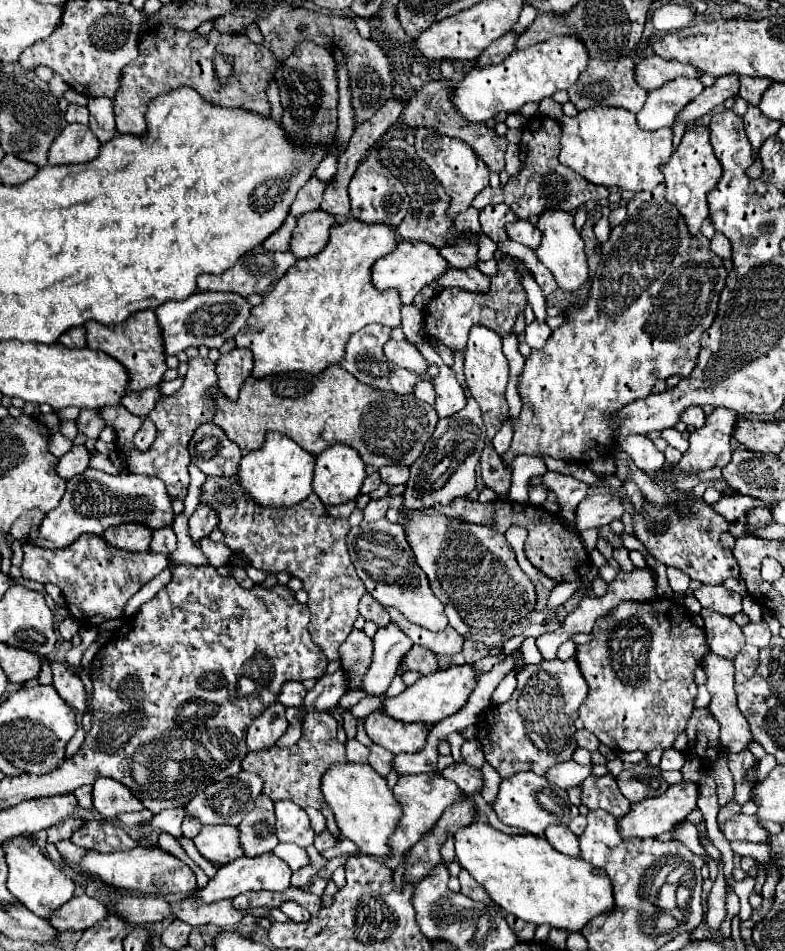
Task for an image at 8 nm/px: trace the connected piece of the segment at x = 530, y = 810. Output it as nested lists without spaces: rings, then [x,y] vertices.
[[[518,772],[512,778],[504,778],[498,790],[498,798],[494,802],[494,810],[504,824],[522,828],[524,832],[530,832],[536,836],[544,836],[550,824],[566,826],[570,824],[572,818],[580,814],[578,806],[570,804],[568,790],[550,784],[544,776],[538,776],[534,772]]]

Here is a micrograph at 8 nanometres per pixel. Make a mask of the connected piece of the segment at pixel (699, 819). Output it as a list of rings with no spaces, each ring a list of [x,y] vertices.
[[[696,808],[690,814],[688,814],[688,816],[686,816],[685,819],[694,824],[694,826],[696,826],[698,830],[698,837],[701,841],[702,832],[706,831],[706,826],[701,811],[698,808]]]

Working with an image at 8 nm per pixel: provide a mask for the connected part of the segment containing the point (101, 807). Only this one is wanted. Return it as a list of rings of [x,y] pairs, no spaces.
[[[102,778],[94,782],[94,808],[102,814],[104,820],[118,820],[120,814],[126,812],[142,812],[144,804],[124,786],[116,784],[116,780]]]

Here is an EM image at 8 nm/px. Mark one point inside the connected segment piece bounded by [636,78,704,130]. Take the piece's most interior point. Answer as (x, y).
(662, 105)

